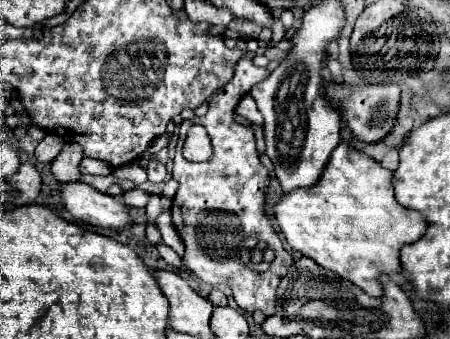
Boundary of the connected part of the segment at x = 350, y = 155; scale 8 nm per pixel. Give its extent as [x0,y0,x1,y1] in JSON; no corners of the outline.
[274,142,428,298]

